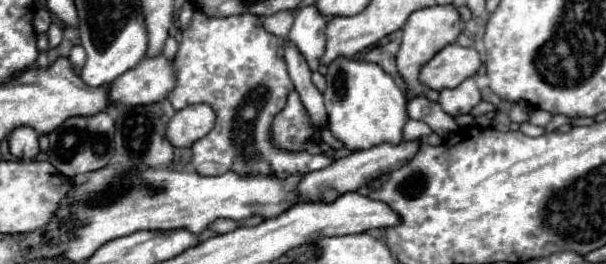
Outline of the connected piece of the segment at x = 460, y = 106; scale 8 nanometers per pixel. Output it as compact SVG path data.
M468 78L460 86L456 86L454 90L442 90L438 104L450 116L460 116L460 114L470 114L470 110L480 100L482 100L480 90L478 90L474 78Z

